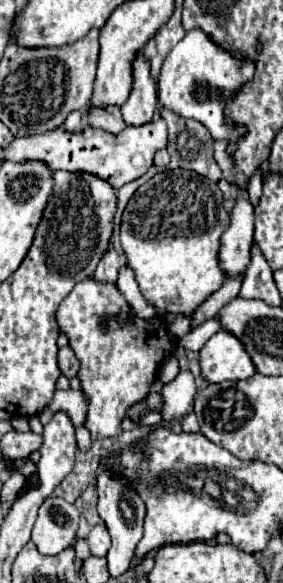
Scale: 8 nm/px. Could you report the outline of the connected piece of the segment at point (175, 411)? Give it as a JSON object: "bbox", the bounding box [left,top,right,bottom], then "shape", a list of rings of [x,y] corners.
{"bbox":[161,370,195,422],"shape":[[[179,370],[179,374],[161,388],[161,418],[165,422],[183,418],[193,404],[195,392],[193,374],[189,370]]]}

